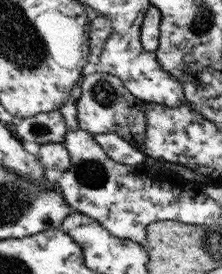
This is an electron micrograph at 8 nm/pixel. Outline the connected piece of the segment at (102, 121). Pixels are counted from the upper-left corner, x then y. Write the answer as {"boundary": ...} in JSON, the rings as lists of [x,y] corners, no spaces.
{"boundary":[[[95,72],[85,75],[80,81],[78,102],[78,120],[81,129],[91,134],[115,133],[126,142],[140,149],[146,139],[147,103],[127,90],[122,79],[113,74]]]}

